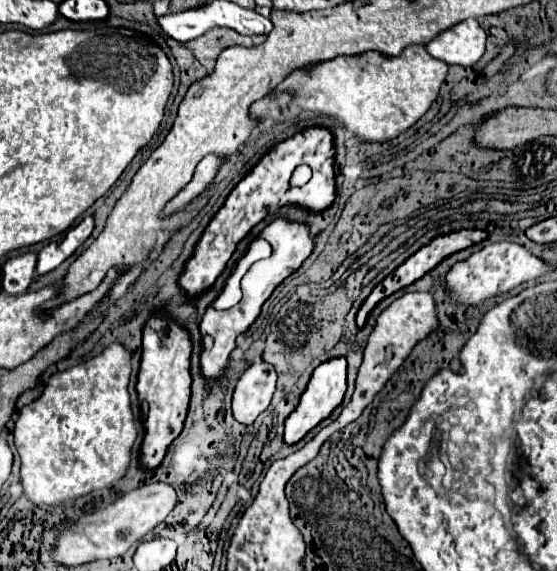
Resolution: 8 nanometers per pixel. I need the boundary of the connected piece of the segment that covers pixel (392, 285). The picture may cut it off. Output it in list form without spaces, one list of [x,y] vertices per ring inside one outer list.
[[[458,230],[458,232],[450,232],[450,234],[442,234],[442,236],[436,236],[436,238],[432,238],[426,246],[422,246],[416,254],[412,254],[404,264],[400,264],[392,274],[388,274],[382,282],[378,282],[376,286],[374,286],[374,290],[370,292],[370,296],[362,302],[362,306],[360,306],[360,310],[358,310],[358,314],[356,314],[356,324],[362,328],[364,326],[364,322],[366,322],[366,316],[368,316],[368,312],[382,300],[382,298],[386,298],[386,296],[390,296],[392,292],[396,292],[396,290],[400,290],[400,288],[404,288],[404,286],[408,286],[408,284],[412,284],[414,280],[418,280],[418,278],[422,278],[428,270],[432,270],[442,258],[446,258],[446,256],[450,256],[450,254],[454,254],[454,252],[458,252],[458,250],[464,250],[464,248],[468,248],[470,244],[476,244],[476,242],[482,242],[482,240],[486,240],[488,238],[488,232],[486,230]]]

